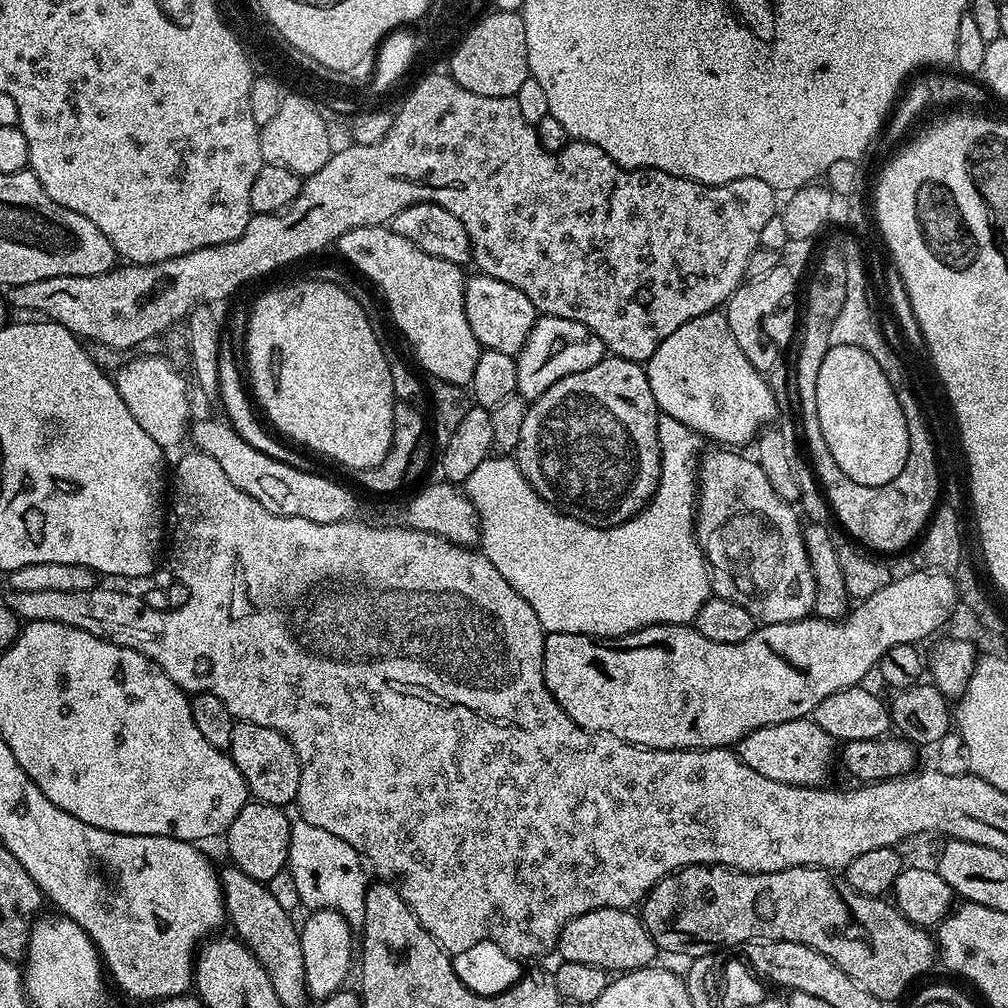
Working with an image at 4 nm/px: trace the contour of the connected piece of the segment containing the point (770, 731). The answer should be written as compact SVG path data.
M811 718L778 722L765 728L754 730L749 736L743 736L734 751L742 763L750 770L758 770L766 778L783 784L803 784L816 786L828 776L828 763L834 760L834 741L826 730L814 723Z

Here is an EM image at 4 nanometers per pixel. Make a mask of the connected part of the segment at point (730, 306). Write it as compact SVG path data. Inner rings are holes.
M779 264L763 278L745 279L728 300L726 315L730 322L730 330L738 346L742 346L742 354L750 358L752 365L761 374L769 374L768 372L774 371L779 366L792 335L793 340L797 335L796 295L800 292L800 283L802 276L790 272L789 268Z

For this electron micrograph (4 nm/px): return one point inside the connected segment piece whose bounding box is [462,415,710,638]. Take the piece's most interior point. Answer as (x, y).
(604, 582)

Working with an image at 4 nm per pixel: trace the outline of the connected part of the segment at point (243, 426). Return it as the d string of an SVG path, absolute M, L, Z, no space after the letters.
M243 315L234 317L230 322L228 320L226 327L223 329L223 340L220 343L220 353L217 360L218 390L220 392L219 407L224 407L225 414L223 413L223 415L226 417L227 423L231 424L232 428L243 440L250 442L250 446L254 446L254 450L262 450L262 454L266 454L275 460L299 465L301 463L299 454L301 455L301 453L295 447L285 443L279 435L270 431L269 425L262 419L261 413L250 395L250 388L246 383L245 331L246 320Z

